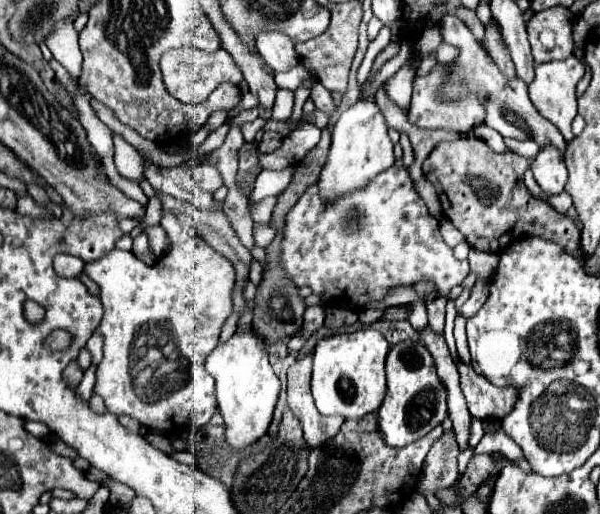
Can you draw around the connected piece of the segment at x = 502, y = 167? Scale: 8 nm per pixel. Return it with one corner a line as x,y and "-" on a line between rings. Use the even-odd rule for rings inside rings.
458,138
454,142
436,144
430,156
424,160
424,176
434,184
442,212
462,232
466,242
480,250
496,254
504,250
512,240
526,236
542,236
560,244
568,254
572,254
580,264
584,264
582,252
578,248
580,230
576,224
550,208
544,200
536,200
524,186
524,172
530,160
516,156
514,152
494,152
480,138

